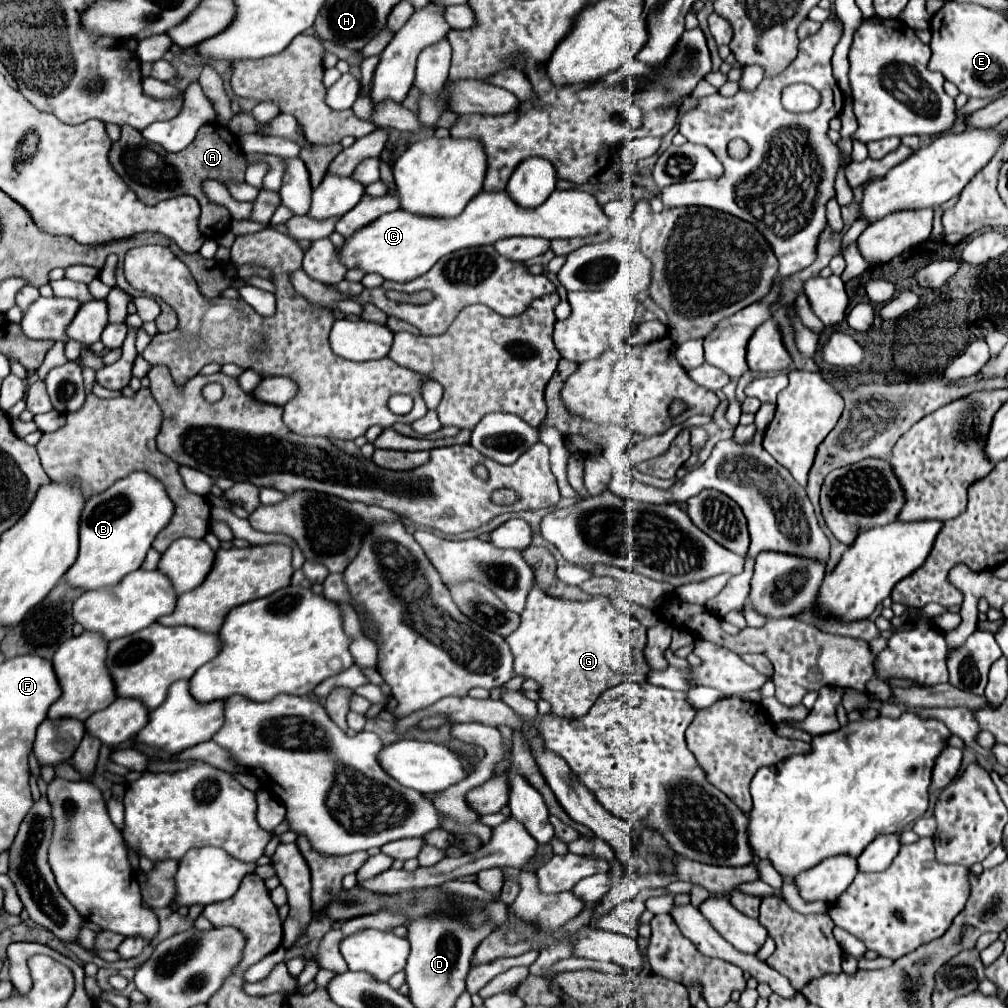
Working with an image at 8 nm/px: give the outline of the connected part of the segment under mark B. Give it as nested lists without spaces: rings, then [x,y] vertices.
[[[131,472],[105,492],[91,496],[81,516],[79,556],[67,570],[65,580],[71,580],[71,584],[85,590],[115,586],[127,574],[141,568],[155,536],[171,522],[173,512],[175,504],[171,502],[165,484],[147,472]]]

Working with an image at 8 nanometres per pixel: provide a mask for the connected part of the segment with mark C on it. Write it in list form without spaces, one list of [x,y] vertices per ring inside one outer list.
[[[505,190],[479,192],[455,218],[419,216],[401,208],[389,212],[367,228],[355,232],[355,236],[351,236],[351,240],[339,250],[339,256],[347,268],[361,268],[363,272],[377,272],[387,280],[407,282],[431,270],[439,258],[461,248],[487,246],[511,236],[539,236],[547,240],[591,236],[607,230],[607,226],[609,218],[603,214],[595,196],[583,190],[555,190],[537,208],[515,204]]]

